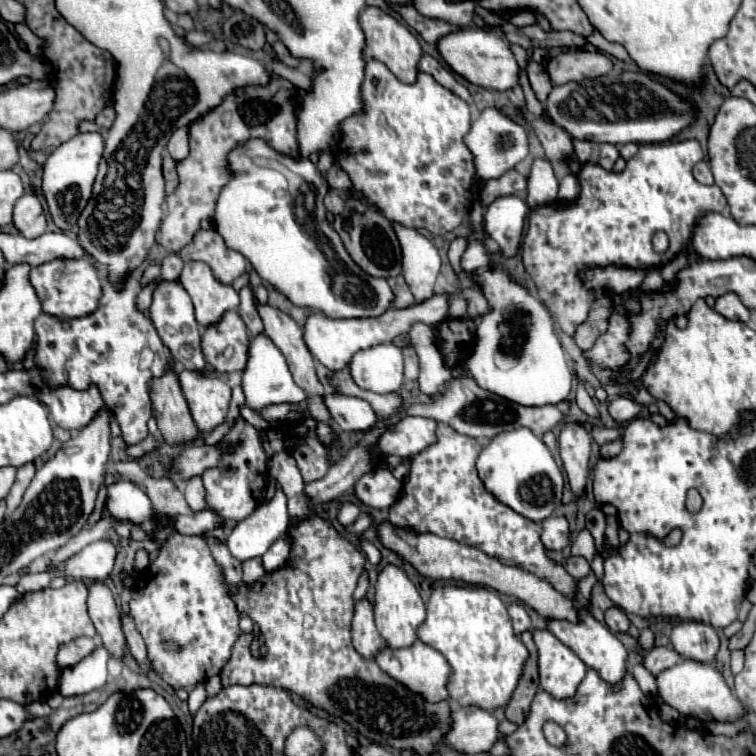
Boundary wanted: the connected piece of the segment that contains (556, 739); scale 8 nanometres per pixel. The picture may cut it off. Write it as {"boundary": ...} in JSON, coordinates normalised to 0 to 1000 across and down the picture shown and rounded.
{"boundary":[[[725,954],[725,956],[720,959],[720,975],[722,975],[730,985],[743,985],[743,983],[749,980],[749,970],[746,970],[735,956],[730,956],[730,954]]]}

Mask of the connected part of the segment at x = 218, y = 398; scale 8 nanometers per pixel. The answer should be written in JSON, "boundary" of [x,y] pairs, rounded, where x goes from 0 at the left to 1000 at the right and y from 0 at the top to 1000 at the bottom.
{"boundary":[[[243,488],[235,499],[262,567],[267,573],[278,573],[291,560],[296,560],[307,520],[302,504],[291,499],[283,488]]]}

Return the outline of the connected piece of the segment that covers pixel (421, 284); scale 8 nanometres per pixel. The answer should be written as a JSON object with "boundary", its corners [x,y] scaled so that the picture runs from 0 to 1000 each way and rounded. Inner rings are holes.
{"boundary":[[[519,295],[532,327],[532,361],[550,401],[574,390],[574,374],[582,361],[582,337],[574,321],[550,303]]]}

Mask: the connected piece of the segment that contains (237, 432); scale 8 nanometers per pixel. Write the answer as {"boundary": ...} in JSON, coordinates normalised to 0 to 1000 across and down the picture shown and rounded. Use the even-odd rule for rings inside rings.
{"boundary":[[[315,554],[310,560],[307,570],[294,581],[296,594],[299,594],[299,589],[310,589],[310,597],[299,597],[294,602],[294,610],[288,618],[270,623],[267,636],[270,636],[272,652],[275,652],[275,657],[272,657],[275,671],[299,687],[296,697],[299,697],[299,705],[304,705],[315,689],[325,687],[341,671],[347,647],[352,642],[349,628],[354,628],[354,615],[352,615],[352,599],[347,594],[347,583],[344,583],[344,573],[323,554]]]}

